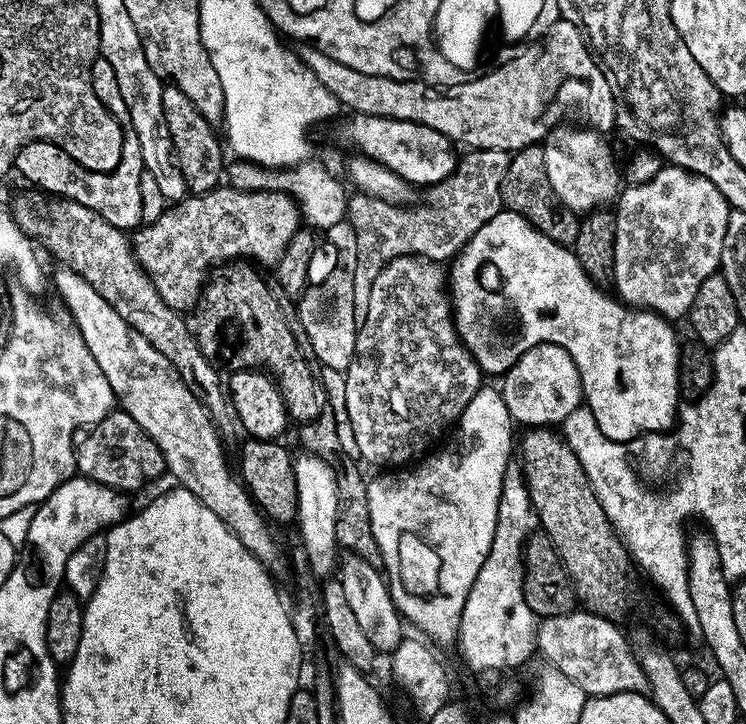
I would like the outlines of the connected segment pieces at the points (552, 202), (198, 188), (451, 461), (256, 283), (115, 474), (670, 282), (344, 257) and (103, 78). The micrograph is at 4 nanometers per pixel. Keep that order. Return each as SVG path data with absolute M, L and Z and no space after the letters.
M543 147L521 148L509 159L504 181L500 186L500 199L509 212L516 212L527 224L538 229L546 238L557 240L559 244L571 245L578 238L581 217L569 208L562 207L546 178Z
M171 82L165 83L162 90L162 112L170 133L176 163L182 170L188 192L191 195L200 195L219 187L226 170L226 159L224 160L222 152L223 143L221 139L219 142L215 127L200 114L190 98L186 98L186 94L182 94L182 90L178 90Z
M482 386L474 398L470 398L466 410L462 410L451 433L452 441L441 452L433 451L415 466L403 470L384 470L381 476L368 480L370 530L374 530L374 542L378 542L378 550L382 554L382 572L387 579L392 601L396 603L401 617L418 631L425 632L433 640L428 639L433 645L452 646L457 643L466 598L490 554L495 524L498 522L503 474L514 456L512 428L514 421L506 410L501 389Z
M225 262L219 265L211 273L210 283L203 289L202 302L194 309L196 317L191 317L190 327L202 354L206 354L206 358L217 369L228 368L229 373L245 370L267 372L275 379L276 388L282 394L289 421L316 420L326 412L324 386L314 368L312 372L308 365L309 357L294 328L292 333L292 328L276 301L277 293L272 293L267 282L255 271L259 272L246 262Z
M114 410L106 418L91 425L87 429L84 441L75 445L76 449L76 472L88 479L105 484L111 488L117 488L119 492L133 494L143 484L156 480L160 475L165 475L164 459L162 450L148 437L123 410Z
M663 166L649 181L625 187L619 193L618 203L615 205L614 211L616 214L616 241L614 242L614 270L611 279L614 284L616 280L617 290L615 289L615 291L618 293L619 299L631 307L657 312L664 319L673 322L679 321L679 316L680 319L687 317L688 311L692 309L694 294L698 294L698 286L702 286L702 282L706 282L706 278L717 275L720 267L722 238L726 238L726 222L730 211L728 200L720 193L718 186L714 186L714 182L701 176L695 176L694 173L687 172L684 168Z
M347 222L330 226L326 238L336 247L336 265L328 272L328 277L321 284L313 283L304 289L299 297L300 305L296 316L300 319L299 331L304 331L303 339L308 339L307 347L312 347L311 355L321 361L323 367L333 368L347 373L350 362L356 353L356 334L358 327L354 320L354 266L358 254L358 242L354 230Z
M97 58L92 63L92 85L96 97L105 104L106 110L121 125L124 131L124 152L121 161L112 172L92 172L74 162L66 150L53 144L51 140L33 140L20 148L16 154L15 171L20 171L24 180L29 180L36 188L44 192L53 192L52 196L73 200L94 210L110 226L121 230L135 230L142 224L142 193L139 189L139 179L144 172L142 162L142 146L138 146L138 134L134 134L130 114L126 110L126 102L122 102L122 90L118 90L118 78L114 74L114 66L103 58Z

